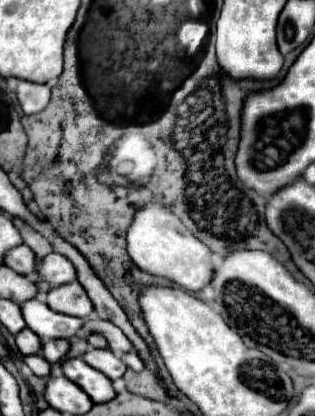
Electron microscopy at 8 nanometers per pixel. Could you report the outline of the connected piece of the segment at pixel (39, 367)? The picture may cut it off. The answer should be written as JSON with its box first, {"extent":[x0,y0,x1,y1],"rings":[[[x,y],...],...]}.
{"extent":[24,355,50,377],"rings":[[[32,355],[32,357],[24,357],[24,363],[32,369],[34,375],[38,377],[50,377],[50,363],[44,361],[42,355]]]}

